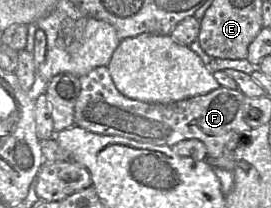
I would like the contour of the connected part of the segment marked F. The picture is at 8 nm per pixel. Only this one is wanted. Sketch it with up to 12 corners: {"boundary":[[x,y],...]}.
{"boundary":[[107,66],[79,77],[74,126],[208,157],[252,129],[220,86],[171,104],[133,100]]}

